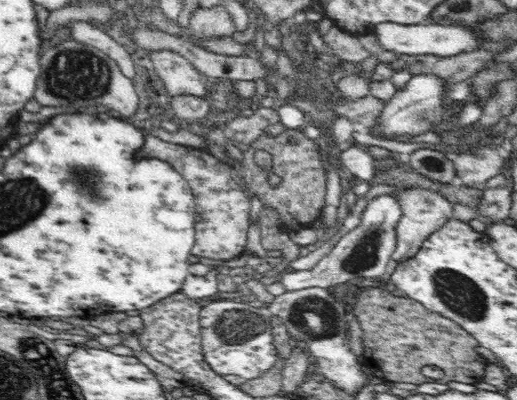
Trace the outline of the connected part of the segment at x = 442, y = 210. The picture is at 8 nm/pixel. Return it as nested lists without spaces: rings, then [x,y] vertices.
[[[407,188],[396,197],[403,213],[401,220],[396,224],[396,250],[391,256],[392,261],[397,263],[414,256],[432,232],[436,232],[448,220],[454,219],[454,212],[453,204],[446,197],[429,189]]]

